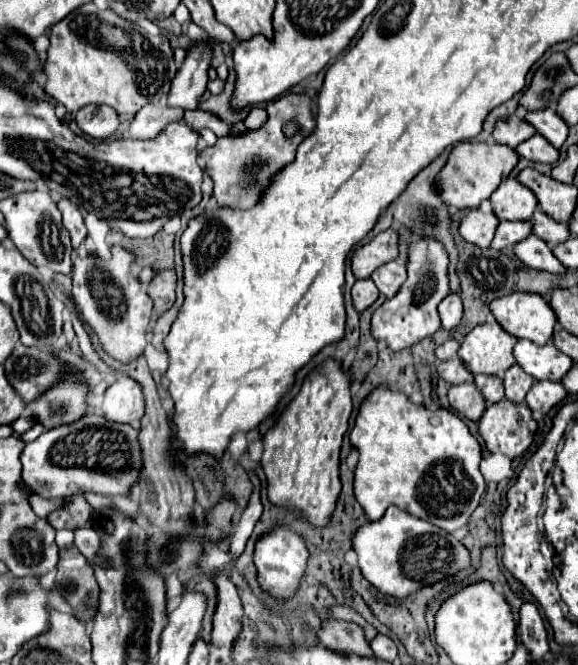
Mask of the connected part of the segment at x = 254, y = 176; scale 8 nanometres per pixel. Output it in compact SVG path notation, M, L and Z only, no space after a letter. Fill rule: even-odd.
M283 95L277 101L267 105L267 123L257 131L247 131L245 135L233 137L219 137L213 147L207 147L201 151L201 159L205 163L205 171L211 175L215 189L213 195L217 199L219 207L235 207L235 209L249 209L253 207L261 191L267 187L271 175L275 175L281 167L291 163L295 159L297 145L311 133L315 121L311 113L311 99L307 95ZM285 123L297 123L299 133L295 133L291 139L283 135Z

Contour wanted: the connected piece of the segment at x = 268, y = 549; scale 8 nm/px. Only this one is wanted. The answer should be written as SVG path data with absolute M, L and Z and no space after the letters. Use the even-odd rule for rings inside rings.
M277 527L277 529L269 531L267 535L263 535L257 541L257 547L255 547L255 565L257 565L261 587L275 597L293 595L299 585L299 579L303 577L307 557L309 557L307 547L299 535L295 535L293 531L289 531L285 527Z

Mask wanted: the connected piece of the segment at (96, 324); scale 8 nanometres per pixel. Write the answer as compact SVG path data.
M111 247L111 255L111 261L103 261L95 255L87 255L83 259L77 255L73 257L73 299L85 321L97 333L105 351L119 361L131 361L141 355L147 345L145 331L151 321L153 301L145 293L143 285L135 277L129 277L133 253Z

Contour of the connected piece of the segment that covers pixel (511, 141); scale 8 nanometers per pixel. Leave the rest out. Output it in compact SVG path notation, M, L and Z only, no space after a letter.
M507 117L497 121L495 131L493 131L493 139L501 145L509 145L511 149L515 149L519 143L527 141L529 137L533 137L537 131L531 125L525 125L523 119L519 117Z

